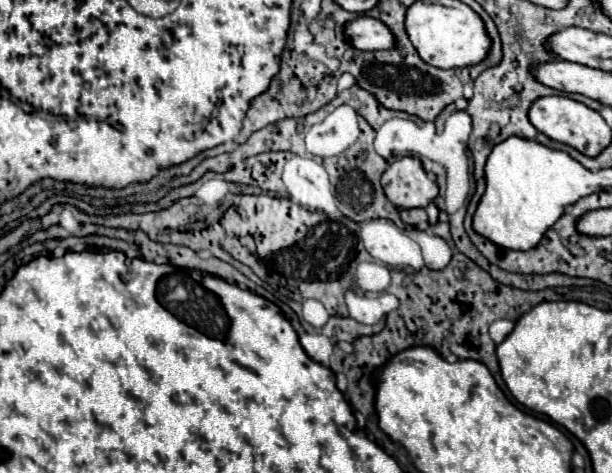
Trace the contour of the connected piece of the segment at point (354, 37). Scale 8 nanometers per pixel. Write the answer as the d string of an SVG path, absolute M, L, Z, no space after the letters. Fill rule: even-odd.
M362 16L344 24L344 38L358 50L388 50L394 40L392 32L380 24L380 20Z

